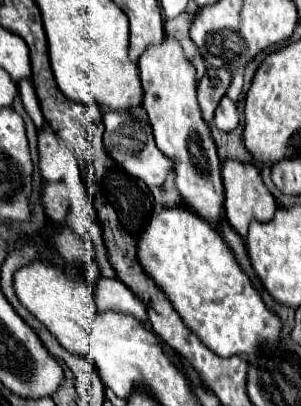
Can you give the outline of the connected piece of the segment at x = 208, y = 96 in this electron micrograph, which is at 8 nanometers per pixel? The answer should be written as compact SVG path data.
M225 67L207 69L203 79L199 81L197 93L199 93L199 103L201 103L207 123L213 121L213 113L215 113L219 101L225 97L229 83L231 83L231 71Z

